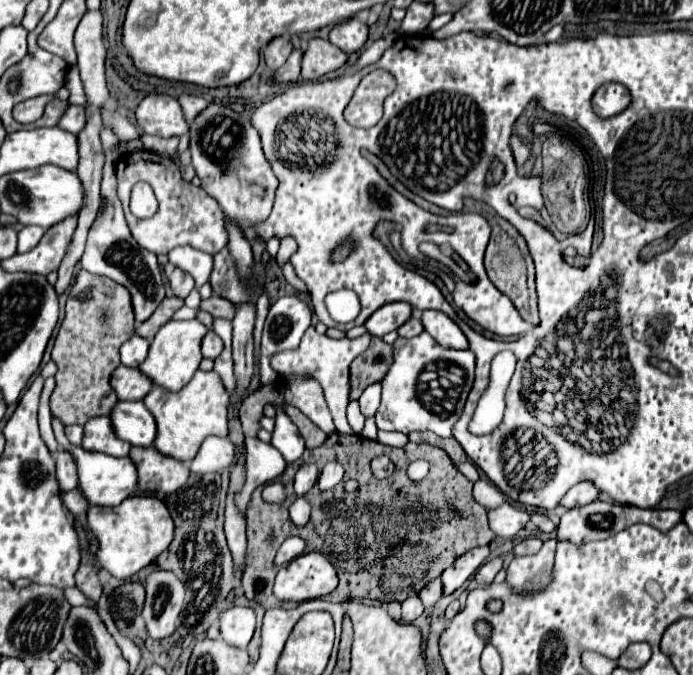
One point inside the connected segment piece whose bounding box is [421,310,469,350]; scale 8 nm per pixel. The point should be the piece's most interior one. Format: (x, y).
(440, 326)

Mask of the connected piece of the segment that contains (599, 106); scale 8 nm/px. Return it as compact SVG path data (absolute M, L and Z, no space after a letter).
M609 82L609 84L603 84L601 88L597 88L591 102L593 102L593 112L599 118L611 118L629 106L631 96L629 96L629 90L623 88L621 84Z

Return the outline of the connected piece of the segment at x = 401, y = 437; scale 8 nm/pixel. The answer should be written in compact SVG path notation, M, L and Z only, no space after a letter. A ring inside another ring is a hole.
M379 430L379 438L377 438L381 444L387 444L387 446L397 446L397 448L403 448L409 440L405 434L399 434L399 432L383 432Z

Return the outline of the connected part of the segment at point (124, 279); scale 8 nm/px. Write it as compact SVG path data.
M103 128L101 130L101 142L105 148L105 168L103 168L103 182L101 182L101 196L106 200L106 208L102 213L98 213L89 230L89 238L87 238L85 252L81 258L81 264L85 270L89 270L91 274L99 274L105 278L115 280L117 284L121 284L123 288L127 288L127 292L131 294L131 304L133 304L133 312L135 312L135 324L147 320L153 310L157 308L157 304L165 298L165 288L163 288L163 280L161 280L161 268L157 264L157 256L149 250L145 250L135 242L135 238L129 232L129 226L125 222L124 212L121 202L117 196L117 180L115 180L115 160L119 154L115 154L115 146L117 146L117 136Z

